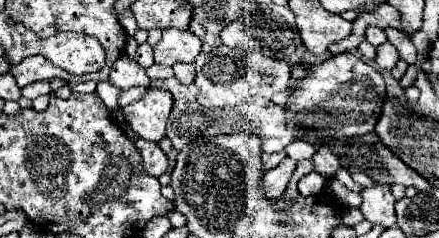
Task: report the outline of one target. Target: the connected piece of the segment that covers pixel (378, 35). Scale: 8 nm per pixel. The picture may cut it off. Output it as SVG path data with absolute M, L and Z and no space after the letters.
M367 28L367 34L365 34L365 40L369 42L369 44L373 44L373 46L379 46L379 44L383 44L383 42L387 42L387 38L385 38L385 32L383 30L379 30L379 28Z

